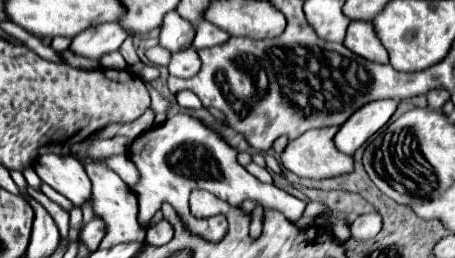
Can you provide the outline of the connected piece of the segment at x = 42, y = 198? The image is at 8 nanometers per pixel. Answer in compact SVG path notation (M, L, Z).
M29 185L27 186L27 191L32 198L41 203L48 213L50 213L59 228L61 237L66 238L69 228L69 212L65 211L61 206L51 201L42 192L34 190Z

